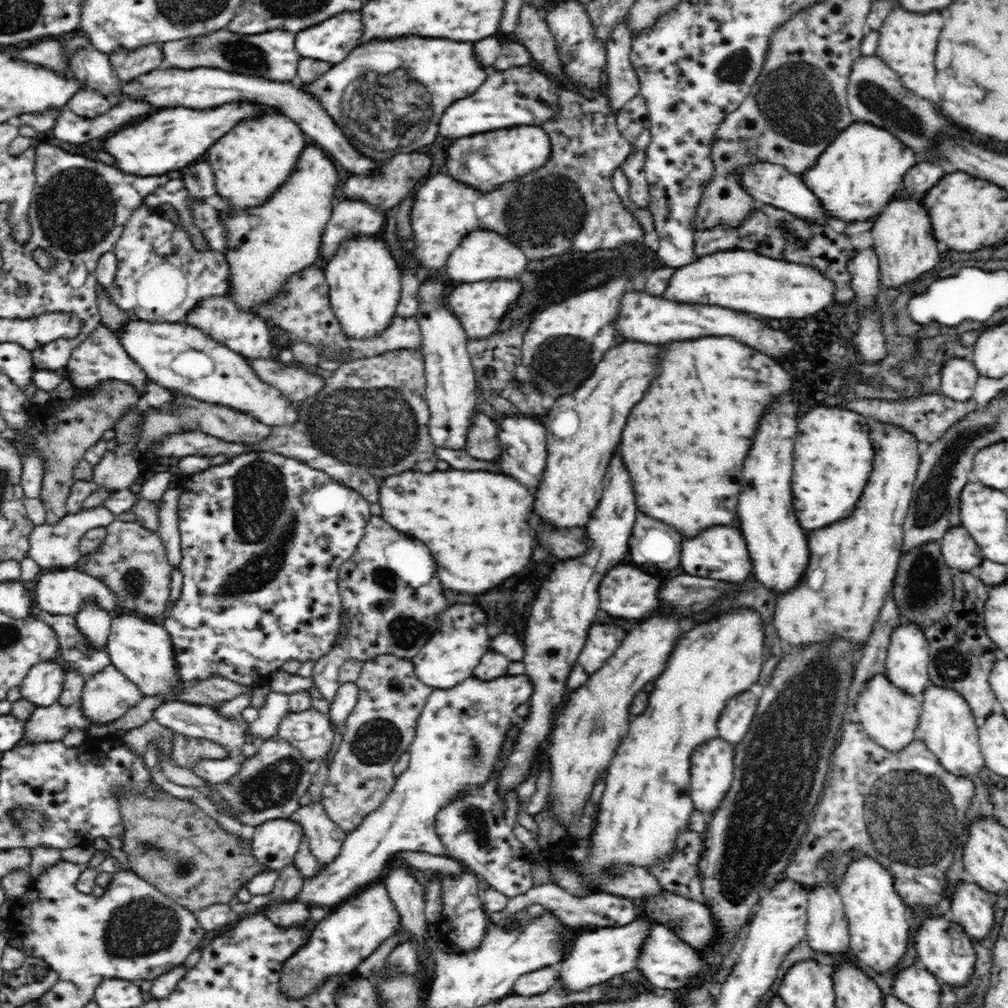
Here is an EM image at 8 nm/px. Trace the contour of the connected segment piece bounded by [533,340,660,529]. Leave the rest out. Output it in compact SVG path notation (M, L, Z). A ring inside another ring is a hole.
M625 340L624 344L604 354L604 358L601 358L602 362L596 363L596 370L592 372L590 378L581 383L576 390L555 400L543 420L547 430L547 462L538 489L534 491L536 500L533 513L536 513L536 517L540 518L540 522L544 525L556 529L584 528L591 519L591 512L600 502L603 493L603 480L607 474L608 462L620 444L626 416L630 414L634 404L642 400L650 382L660 374L658 356L660 356L660 346Z

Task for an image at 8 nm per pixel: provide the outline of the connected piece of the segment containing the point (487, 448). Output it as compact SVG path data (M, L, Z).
M484 413L472 416L471 430L468 430L464 450L480 460L492 461L492 458L498 458L500 447L496 439L496 427Z

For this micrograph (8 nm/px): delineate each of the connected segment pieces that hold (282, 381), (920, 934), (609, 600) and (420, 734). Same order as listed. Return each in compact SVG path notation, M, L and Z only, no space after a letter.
M243 355L242 357L246 359L248 365L252 366L256 377L260 377L260 380L280 390L280 395L286 401L298 404L314 396L324 386L324 377L310 373L304 367L292 364L282 365L276 359L247 358Z
M949 916L927 917L914 935L914 948L918 964L924 966L945 984L962 986L975 970L976 951L965 930Z
M616 566L600 586L600 608L610 616L638 620L658 608L660 582L632 566Z
M524 674L519 676L504 676L492 681L482 681L471 677L464 680L460 685L452 689L434 689L424 708L421 710L420 718L416 725L416 736L409 747L410 761L408 768L397 776L392 792L387 794L382 805L374 812L368 814L363 822L350 833L347 833L341 850L328 865L325 865L320 874L312 877L312 880L303 882L300 894L294 899L316 908L324 906L336 906L353 895L362 892L364 886L370 882L379 880L382 876L384 862L391 862L388 856L396 857L396 852L416 851L428 854L446 856L447 850L440 837L436 835L434 820L436 812L446 806L454 796L462 794L464 790L476 788L488 780L496 760L499 758L500 748L504 742L504 736L508 728L515 722L515 708L524 704L533 693L528 677Z

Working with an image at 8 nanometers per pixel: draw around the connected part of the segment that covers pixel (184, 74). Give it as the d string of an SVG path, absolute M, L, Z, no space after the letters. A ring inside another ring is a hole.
M162 66L151 70L149 73L138 76L131 85L121 90L120 98L115 102L124 101L126 98L149 102L153 106L186 106L188 109L216 108L226 102L261 102L270 106L276 106L284 115L294 120L296 125L305 133L305 137L318 142L333 158L340 162L348 172L352 174L371 174L372 170L379 167L379 162L358 154L353 146L350 146L349 138L345 132L337 126L336 122L326 113L324 106L312 95L302 92L297 84L290 82L268 82L268 78L252 78L246 74L230 74L224 70L216 70L208 67L193 69L178 69L172 66Z

